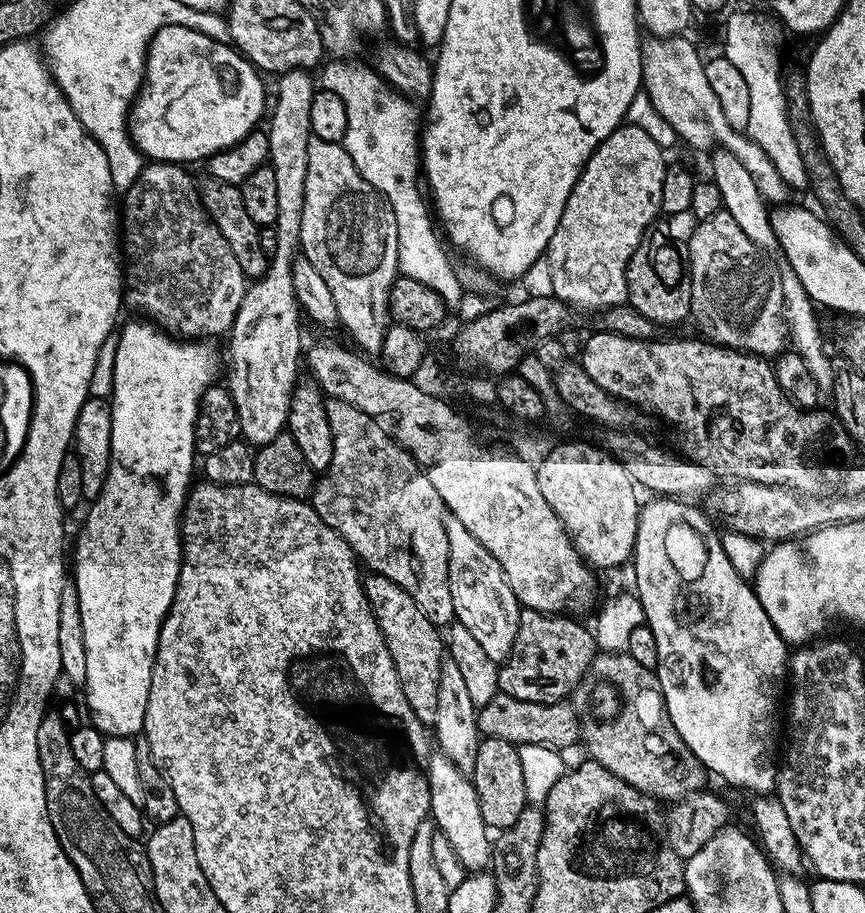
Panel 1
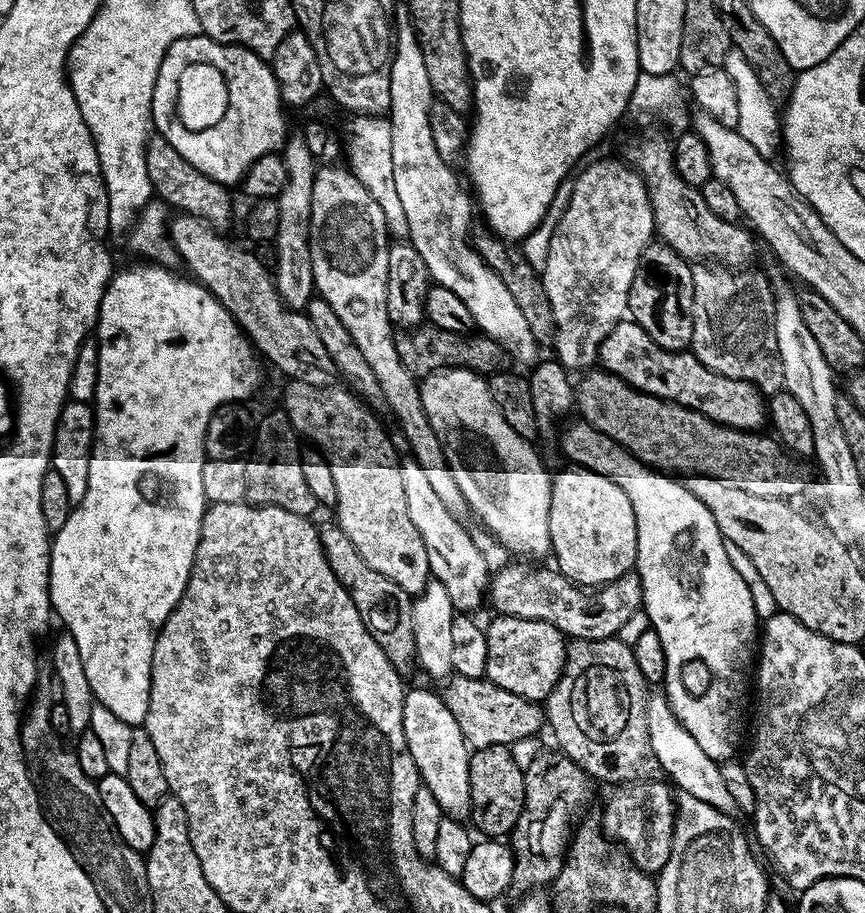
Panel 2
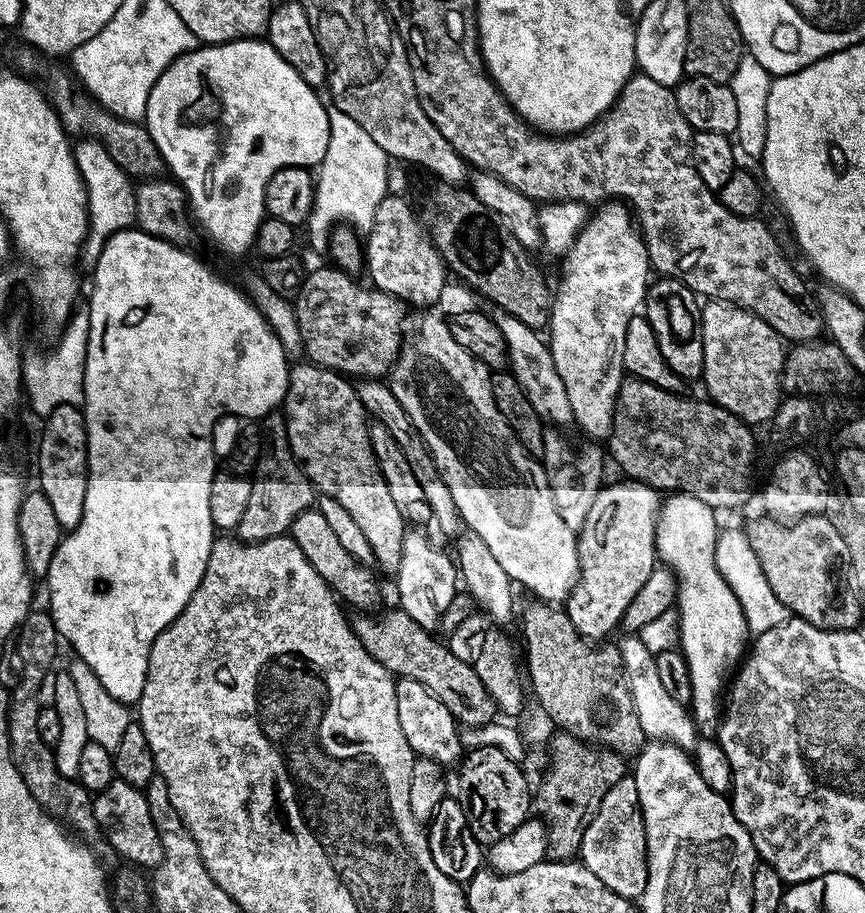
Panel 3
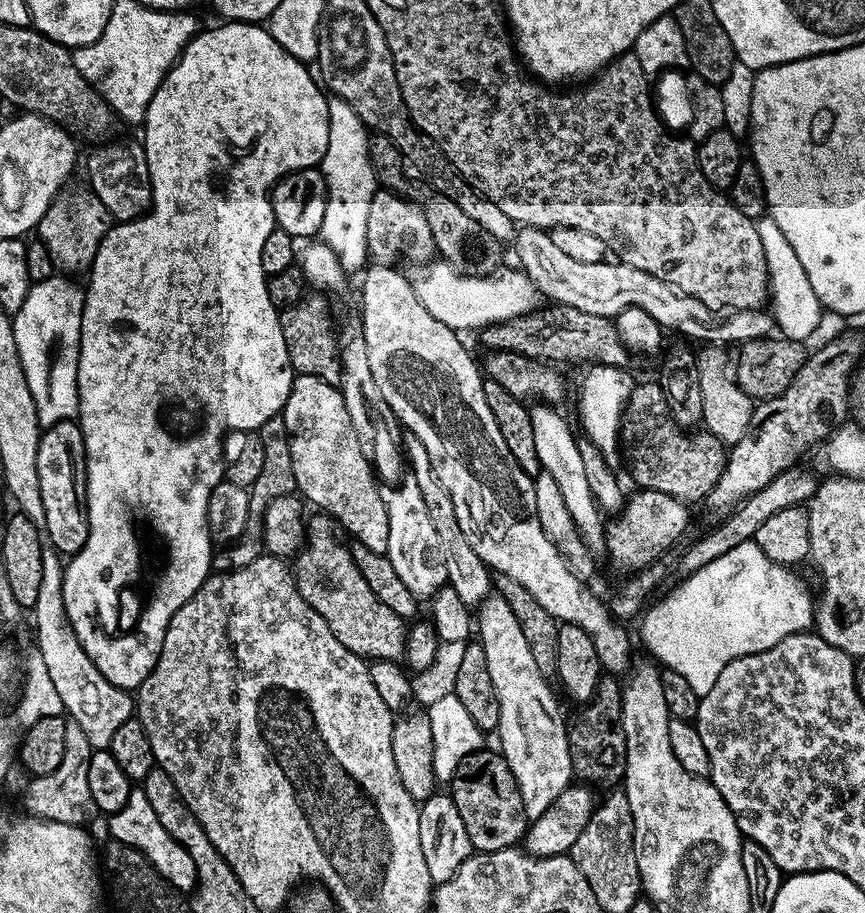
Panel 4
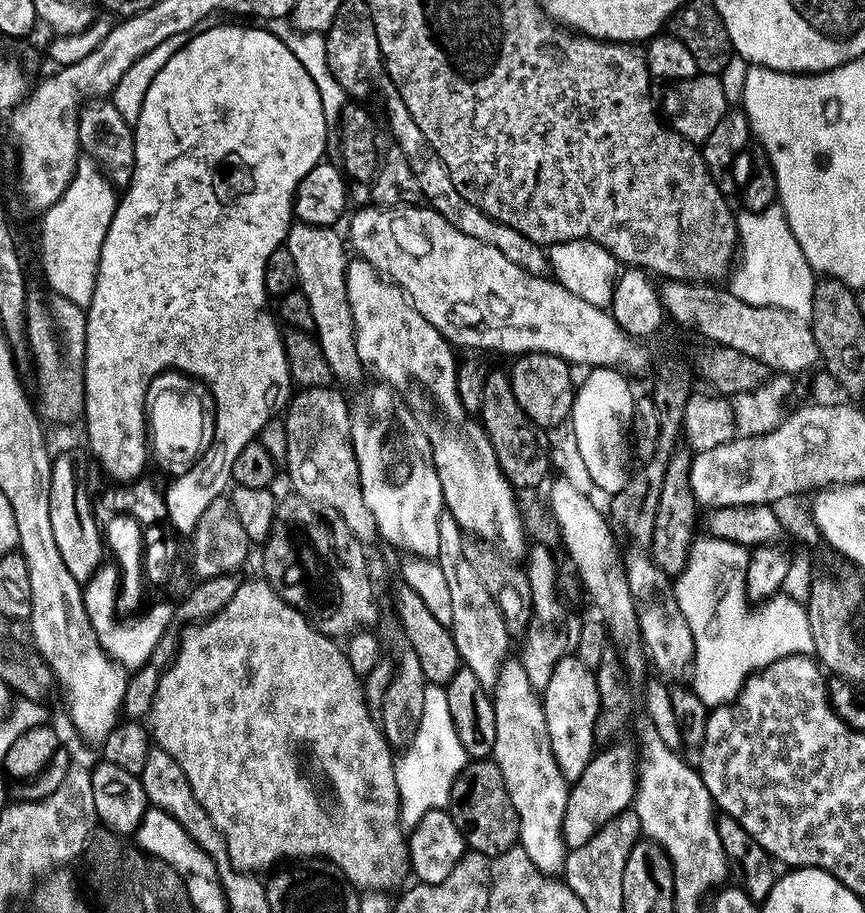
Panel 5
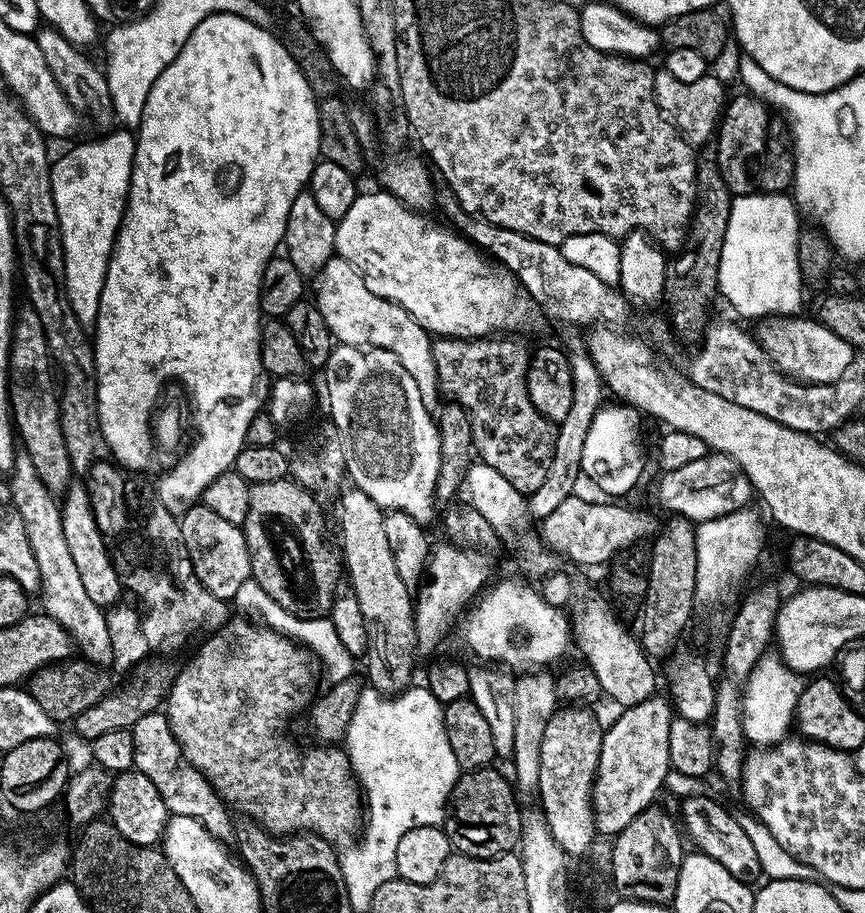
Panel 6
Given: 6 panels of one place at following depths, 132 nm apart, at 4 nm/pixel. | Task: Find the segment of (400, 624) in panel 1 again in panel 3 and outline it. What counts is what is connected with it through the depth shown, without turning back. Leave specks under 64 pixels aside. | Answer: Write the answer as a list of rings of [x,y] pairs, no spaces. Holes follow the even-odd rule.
[[[313,506],[298,514],[292,522],[290,535],[294,542],[298,542],[298,550],[306,554],[314,570],[322,574],[322,578],[345,605],[353,604],[354,607],[360,608],[356,610],[376,610],[381,607],[380,584],[372,573],[373,569],[369,565],[358,562],[354,554],[350,554],[341,546],[332,527],[326,523],[326,518],[322,518],[319,507]]]

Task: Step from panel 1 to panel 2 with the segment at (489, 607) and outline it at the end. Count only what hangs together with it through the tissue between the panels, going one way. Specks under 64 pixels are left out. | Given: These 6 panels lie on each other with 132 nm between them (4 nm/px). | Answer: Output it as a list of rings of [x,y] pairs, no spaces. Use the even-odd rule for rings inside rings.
[[[405,459],[401,468],[403,486],[406,489],[407,509],[414,526],[417,527],[426,544],[433,579],[438,580],[445,587],[452,607],[457,613],[475,613],[474,610],[482,600],[484,602],[485,594],[489,591],[492,567],[490,568],[483,552],[464,528],[466,526],[454,518],[450,510],[443,505],[442,498],[435,493],[416,460]]]

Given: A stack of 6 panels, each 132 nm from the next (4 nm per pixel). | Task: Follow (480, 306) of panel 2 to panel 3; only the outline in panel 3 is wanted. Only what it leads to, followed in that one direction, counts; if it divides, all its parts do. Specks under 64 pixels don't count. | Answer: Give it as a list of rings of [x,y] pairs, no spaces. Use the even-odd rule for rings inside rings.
[[[505,314],[497,315],[495,322],[502,330],[502,338],[506,338],[510,371],[522,386],[522,390],[526,390],[526,398],[530,398],[530,406],[538,410],[541,420],[545,422],[571,421],[572,411],[570,410],[570,398],[566,398],[566,386],[562,386],[562,378],[558,378],[552,352],[542,339],[541,333],[524,325],[518,318]]]

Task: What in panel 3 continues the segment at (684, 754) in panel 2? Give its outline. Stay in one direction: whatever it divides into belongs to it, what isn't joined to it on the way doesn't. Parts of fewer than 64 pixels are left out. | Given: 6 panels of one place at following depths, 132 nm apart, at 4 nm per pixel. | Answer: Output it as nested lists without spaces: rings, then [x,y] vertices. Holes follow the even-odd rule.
[[[624,634],[621,637],[618,641],[620,671],[632,699],[634,714],[638,714],[638,726],[642,726],[645,737],[649,741],[662,740],[676,744],[685,750],[695,749],[698,739],[696,721],[692,719],[685,705],[674,702],[674,698],[670,698],[670,694],[663,689],[662,682],[658,679],[655,655],[650,650],[646,650],[646,642],[642,642],[640,635]]]

